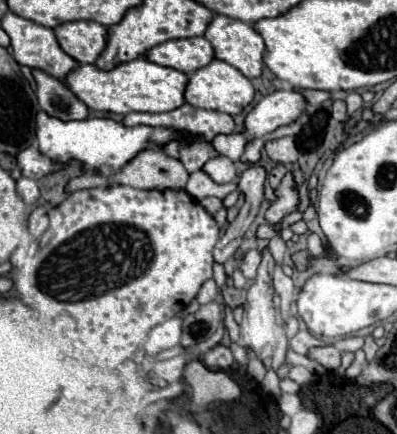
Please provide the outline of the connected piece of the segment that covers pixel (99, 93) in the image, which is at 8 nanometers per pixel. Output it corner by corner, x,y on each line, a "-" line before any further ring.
143,57
121,63
109,71
97,69
95,65
79,65
69,75
61,79
65,87
75,93
89,109
95,111
107,111
107,113
121,113
127,115
131,111
147,111
147,113
163,113
163,111
173,111
185,103
183,91
187,85
187,75
171,69
171,67
161,67
157,63
151,63

